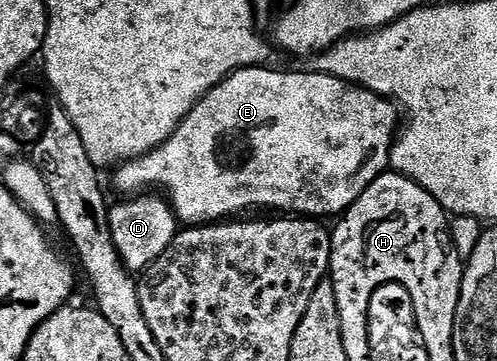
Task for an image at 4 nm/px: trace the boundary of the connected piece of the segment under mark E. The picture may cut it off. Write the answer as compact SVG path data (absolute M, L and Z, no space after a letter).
M267 65L241 67L232 75L228 75L184 117L178 129L160 147L139 159L128 159L126 163L120 163L114 172L114 175L116 174L115 187L120 191L120 196L134 197L144 194L148 189L158 189L169 200L171 207L175 210L176 219L183 225L211 225L216 221L238 216L235 215L238 211L251 211L254 207L272 207L275 210L272 212L290 213L295 217L324 217L323 215L339 217L344 211L349 210L357 201L357 197L365 193L367 186L378 175L388 170L391 162L391 149L395 146L397 138L397 124L401 119L396 104L384 95L378 95L369 89L360 87L358 83L350 83L329 74L309 73L306 75L292 69L270 71L269 68L270 66Z

